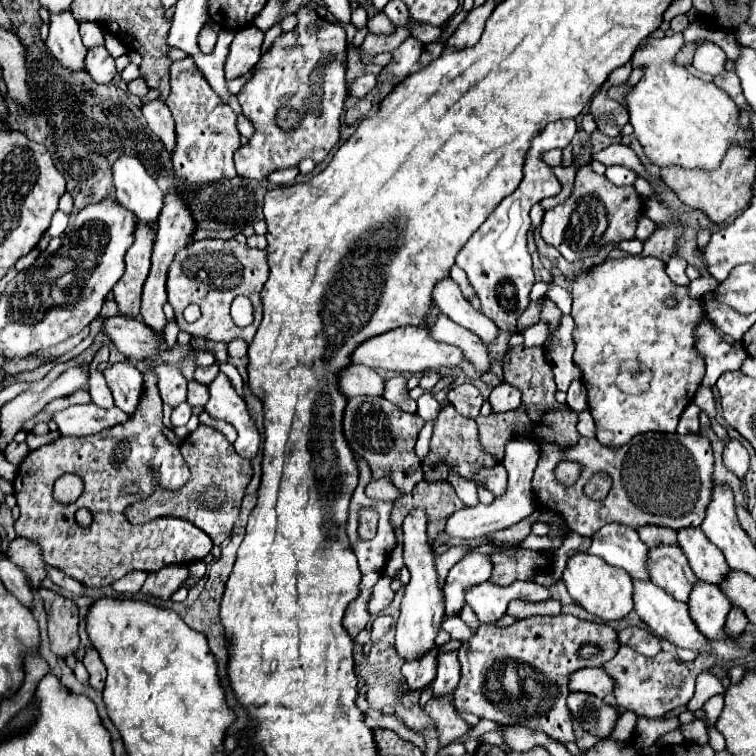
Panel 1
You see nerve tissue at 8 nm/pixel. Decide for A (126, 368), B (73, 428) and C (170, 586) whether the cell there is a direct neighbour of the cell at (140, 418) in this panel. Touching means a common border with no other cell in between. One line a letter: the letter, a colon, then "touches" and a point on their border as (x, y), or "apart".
A: touches (143, 394)
B: touches (97, 432)
C: touches (168, 565)

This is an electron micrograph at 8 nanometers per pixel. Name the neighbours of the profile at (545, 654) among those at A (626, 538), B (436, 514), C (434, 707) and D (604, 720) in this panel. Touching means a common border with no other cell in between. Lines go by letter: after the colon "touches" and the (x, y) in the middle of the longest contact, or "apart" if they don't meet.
A: apart
B: apart
C: touches (454, 704)
D: touches (569, 708)

